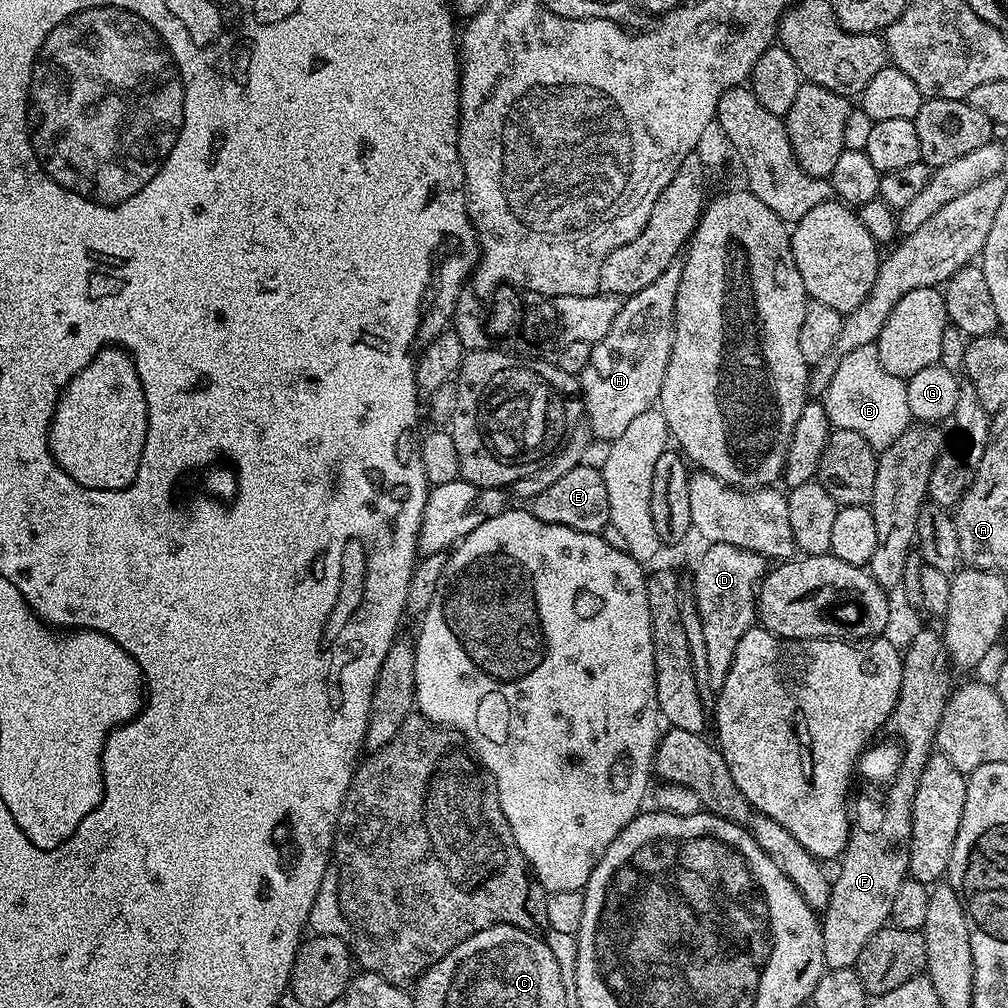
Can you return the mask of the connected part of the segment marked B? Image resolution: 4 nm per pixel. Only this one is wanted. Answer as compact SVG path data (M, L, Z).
M875 344L850 350L840 362L834 378L822 395L822 403L833 429L854 430L877 450L890 447L913 423L907 401L907 386L901 377L882 366Z

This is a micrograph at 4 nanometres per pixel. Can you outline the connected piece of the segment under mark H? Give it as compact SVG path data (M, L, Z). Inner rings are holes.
M677 258L662 270L659 278L654 278L646 290L638 290L621 303L618 314L603 338L592 345L590 362L578 377L582 393L582 412L586 417L588 431L597 441L611 442L618 438L647 408L659 401L662 382L666 378L666 366L670 362L670 350L674 340L674 318L676 317L676 295L678 282L682 282L683 259Z

